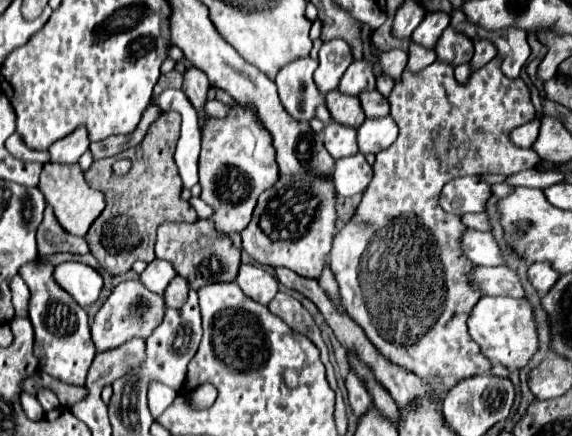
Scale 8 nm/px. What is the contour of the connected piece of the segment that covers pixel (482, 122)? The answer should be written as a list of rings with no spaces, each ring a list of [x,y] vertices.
[[[493,58],[481,70],[473,72],[469,76],[467,84],[459,84],[455,80],[453,66],[447,66],[447,64],[441,64],[441,62],[433,62],[431,66],[423,68],[417,74],[411,74],[411,72],[405,70],[403,78],[401,78],[401,84],[395,84],[395,88],[391,90],[391,94],[389,94],[387,100],[389,100],[389,106],[391,106],[389,116],[397,122],[399,136],[393,142],[393,146],[389,146],[387,150],[383,150],[383,152],[377,154],[377,160],[375,160],[375,166],[373,166],[375,176],[371,180],[371,186],[363,192],[363,200],[357,206],[357,216],[353,216],[347,222],[347,226],[335,236],[333,248],[331,248],[331,254],[329,254],[331,270],[333,270],[333,274],[337,278],[337,284],[339,284],[339,290],[341,290],[343,306],[349,312],[349,316],[363,328],[363,332],[373,342],[373,346],[385,358],[389,358],[389,362],[405,368],[407,372],[419,376],[425,382],[429,382],[431,378],[455,378],[455,380],[463,380],[463,378],[469,378],[469,376],[475,376],[475,374],[487,374],[489,368],[491,368],[491,362],[485,356],[481,356],[479,346],[469,336],[467,324],[465,324],[471,308],[481,298],[481,294],[473,294],[473,288],[469,286],[469,282],[465,282],[465,274],[469,274],[469,270],[473,268],[473,264],[463,256],[463,252],[459,248],[459,234],[463,234],[465,226],[461,224],[459,216],[443,212],[443,208],[439,206],[437,200],[439,200],[439,192],[445,186],[445,182],[449,182],[451,178],[457,178],[457,176],[467,176],[467,174],[505,174],[507,176],[507,174],[513,174],[513,172],[519,172],[519,170],[525,170],[525,168],[535,168],[535,164],[539,162],[539,156],[533,150],[523,150],[523,148],[513,146],[509,142],[509,138],[507,138],[509,130],[513,130],[515,126],[521,126],[521,124],[525,124],[525,122],[529,122],[529,120],[535,118],[535,108],[531,106],[529,90],[527,90],[525,82],[521,78],[507,78],[507,76],[503,76],[503,72],[499,70],[499,60],[497,58]]]

